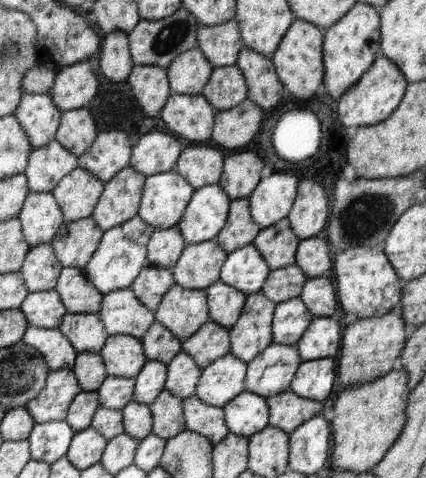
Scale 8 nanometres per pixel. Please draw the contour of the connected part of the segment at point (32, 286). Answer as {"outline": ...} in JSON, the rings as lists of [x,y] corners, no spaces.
{"outline":[[[44,243],[30,248],[19,272],[27,290],[32,293],[55,289],[62,268],[54,248],[50,243]]]}

